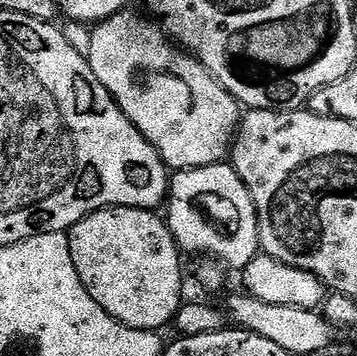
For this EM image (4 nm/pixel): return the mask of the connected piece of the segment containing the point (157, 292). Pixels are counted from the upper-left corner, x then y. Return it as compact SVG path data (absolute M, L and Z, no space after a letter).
M103 209L82 219L68 230L70 255L74 255L74 267L78 267L78 279L115 321L127 329L163 330L163 325L171 326L176 319L184 293L184 273L180 270L182 254L176 240L168 230L168 222L163 216L150 209Z

